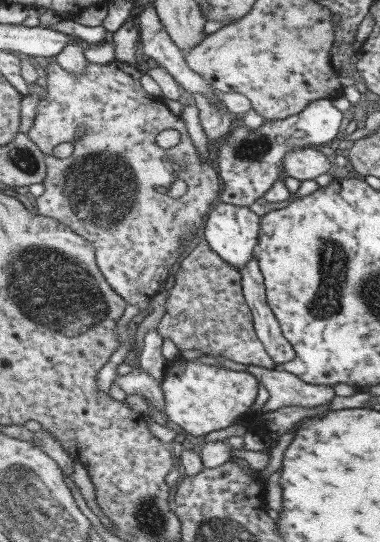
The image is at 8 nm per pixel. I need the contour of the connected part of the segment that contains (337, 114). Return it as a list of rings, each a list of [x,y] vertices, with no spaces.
[[[324,98],[319,99],[316,101],[311,101],[300,113],[292,114],[291,116],[285,117],[281,120],[264,120],[262,125],[260,125],[254,131],[249,131],[246,129],[242,123],[236,119],[235,124],[232,126],[232,129],[229,131],[228,135],[220,142],[219,147],[219,156],[218,156],[218,165],[219,165],[219,176],[223,179],[224,187],[222,187],[221,194],[219,195],[220,202],[222,203],[229,203],[232,205],[239,205],[239,206],[249,206],[252,205],[256,200],[259,199],[260,196],[263,196],[269,189],[272,187],[272,184],[278,179],[278,175],[282,173],[283,168],[283,159],[284,156],[287,155],[289,151],[296,149],[297,147],[315,147],[317,145],[323,144],[331,144],[332,141],[336,142],[336,134],[338,125],[342,123],[342,112],[340,112],[336,107],[332,106],[331,99]]]

